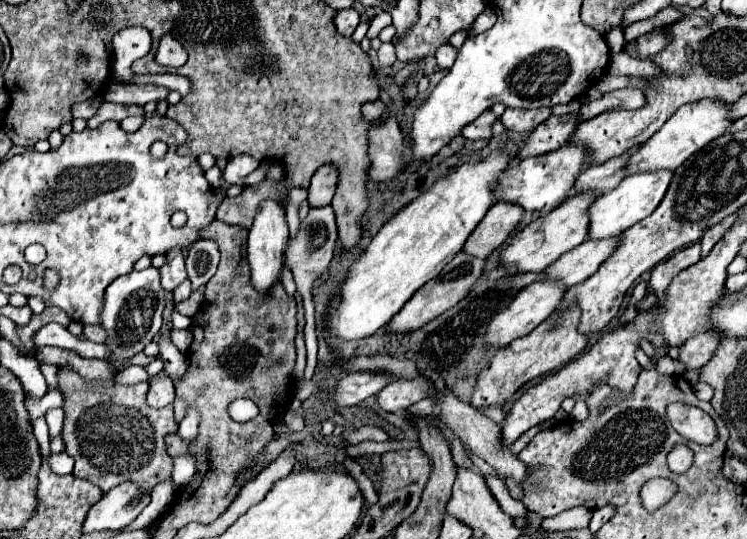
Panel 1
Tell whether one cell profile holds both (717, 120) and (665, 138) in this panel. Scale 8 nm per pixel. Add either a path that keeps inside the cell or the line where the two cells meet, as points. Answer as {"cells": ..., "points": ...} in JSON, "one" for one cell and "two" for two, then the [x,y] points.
{"cells":"one","points":[[689,125]]}

